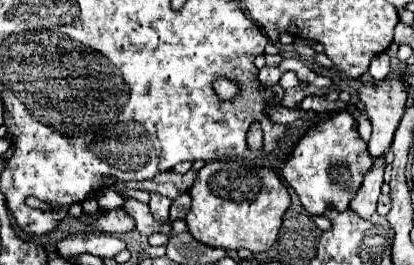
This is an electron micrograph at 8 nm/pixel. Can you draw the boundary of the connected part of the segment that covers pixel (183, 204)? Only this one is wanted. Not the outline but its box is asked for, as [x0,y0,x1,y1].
[171,194,191,220]

